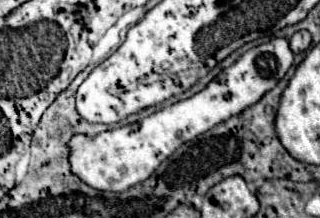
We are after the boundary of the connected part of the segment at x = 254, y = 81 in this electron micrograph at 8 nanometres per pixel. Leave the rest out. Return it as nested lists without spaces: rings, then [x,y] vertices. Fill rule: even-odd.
[[[274,38],[266,44],[260,44],[246,54],[242,54],[236,64],[220,72],[202,92],[192,98],[180,100],[168,108],[162,108],[146,116],[138,124],[118,126],[114,130],[100,132],[94,138],[74,136],[70,140],[70,164],[72,172],[88,186],[108,192],[124,192],[134,184],[144,182],[152,172],[182,144],[194,140],[196,136],[208,132],[220,122],[244,112],[248,106],[256,104],[272,86],[276,86],[288,68],[292,66],[294,56],[290,52],[286,38]]]

